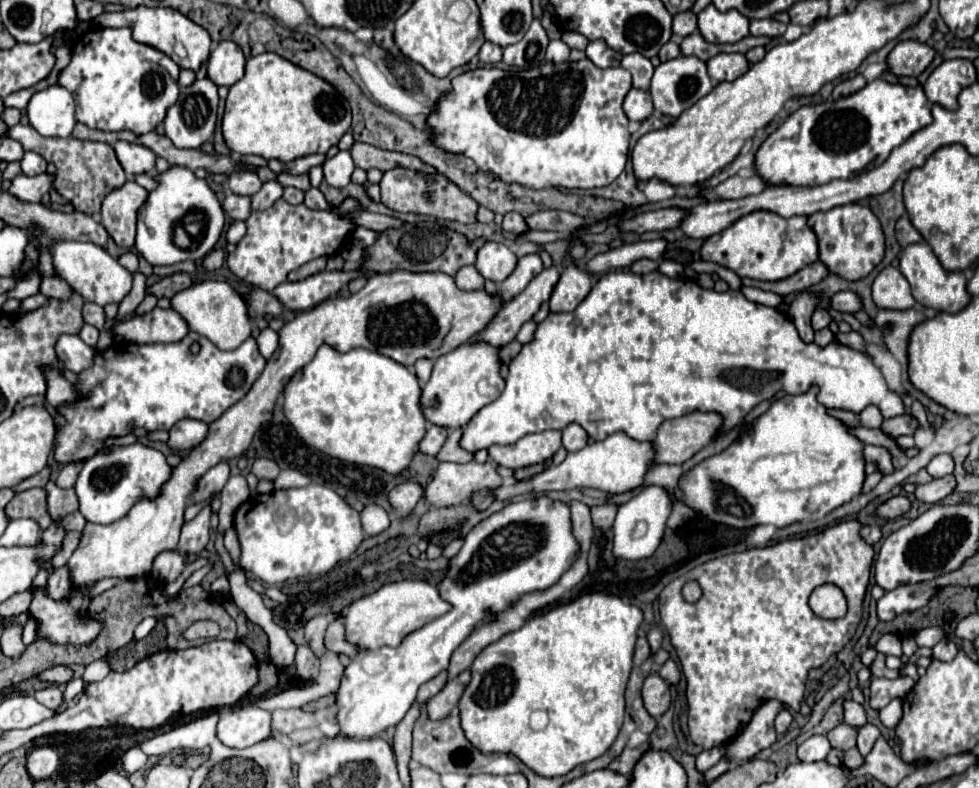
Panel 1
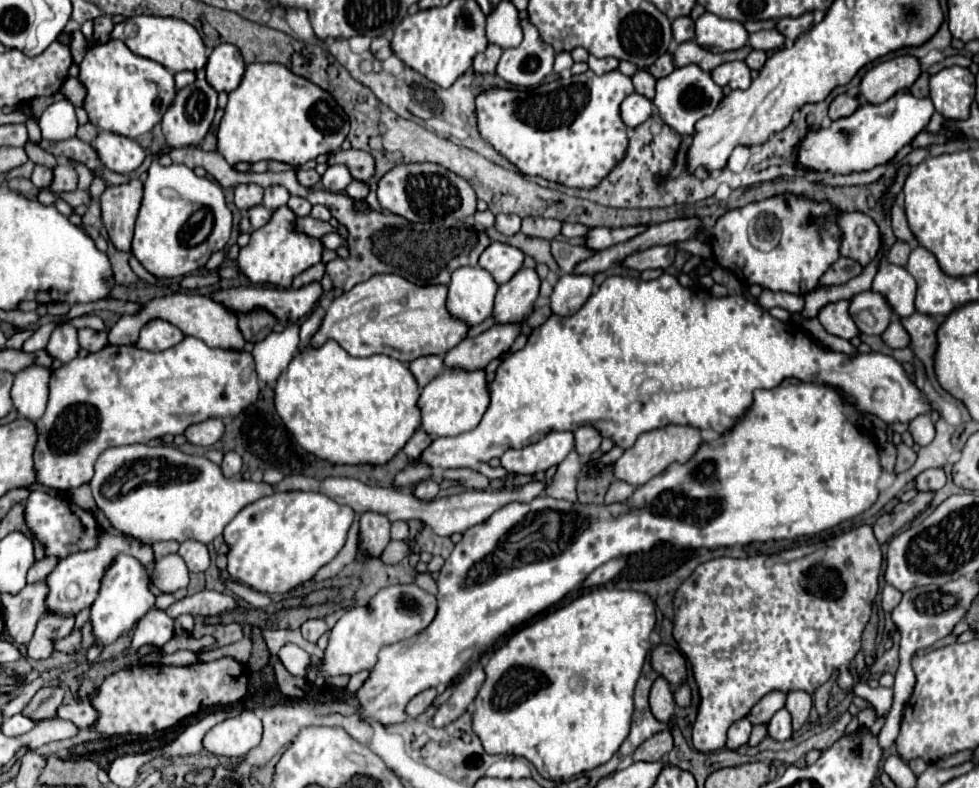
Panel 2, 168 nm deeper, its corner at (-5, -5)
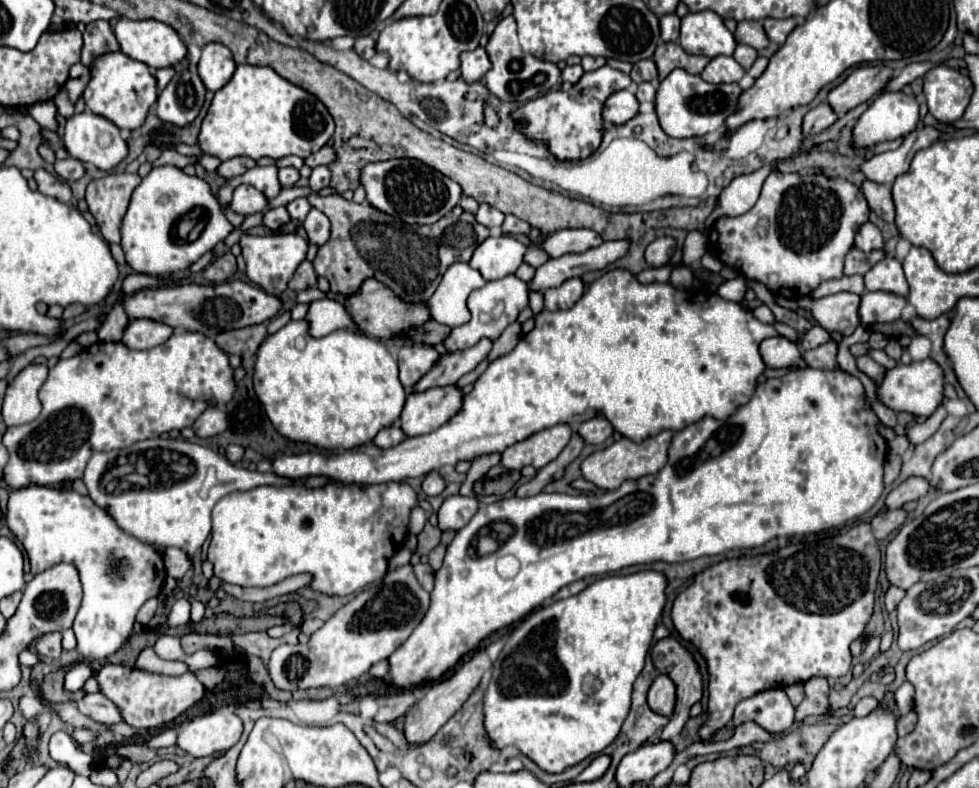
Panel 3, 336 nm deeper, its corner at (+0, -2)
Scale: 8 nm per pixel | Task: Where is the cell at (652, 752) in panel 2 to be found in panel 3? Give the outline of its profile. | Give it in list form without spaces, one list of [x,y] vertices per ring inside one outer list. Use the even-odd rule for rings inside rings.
[[[671,636],[659,640],[659,642],[651,648],[651,660],[653,660],[655,668],[657,668],[661,674],[669,676],[669,678],[675,682],[675,686],[677,686],[677,704],[675,704],[675,712],[673,712],[669,724],[663,728],[663,734],[661,734],[661,738],[659,738],[659,740],[673,740],[675,736],[679,736],[683,724],[687,722],[691,706],[703,698],[703,678],[701,678],[699,664],[695,662],[693,654],[691,654],[685,646],[681,646],[675,638],[671,638]]]

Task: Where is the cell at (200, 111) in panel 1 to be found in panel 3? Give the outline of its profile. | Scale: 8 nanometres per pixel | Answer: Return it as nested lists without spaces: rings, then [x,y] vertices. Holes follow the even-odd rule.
[[[177,68],[171,82],[159,94],[157,116],[163,122],[185,126],[197,118],[203,102],[205,86],[201,78],[187,68]]]

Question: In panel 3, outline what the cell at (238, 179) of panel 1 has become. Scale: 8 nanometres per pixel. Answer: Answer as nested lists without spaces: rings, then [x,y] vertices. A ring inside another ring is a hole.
[[[241,184],[235,188],[233,192],[233,200],[231,200],[231,210],[243,216],[261,212],[267,208],[267,198],[265,194],[261,194],[257,188],[249,186],[249,184]]]

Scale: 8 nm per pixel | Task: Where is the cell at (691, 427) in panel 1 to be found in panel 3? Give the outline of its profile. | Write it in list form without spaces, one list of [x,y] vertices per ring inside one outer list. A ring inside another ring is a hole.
[[[665,430],[665,432],[661,432],[653,438],[647,438],[641,444],[635,444],[629,438],[621,438],[621,440],[613,442],[611,446],[597,450],[591,456],[587,456],[581,462],[581,474],[583,474],[585,480],[593,482],[597,488],[617,490],[625,480],[637,480],[641,476],[655,474],[657,470],[661,470],[661,466],[667,462],[667,448],[669,448],[671,438],[673,438],[671,430]]]

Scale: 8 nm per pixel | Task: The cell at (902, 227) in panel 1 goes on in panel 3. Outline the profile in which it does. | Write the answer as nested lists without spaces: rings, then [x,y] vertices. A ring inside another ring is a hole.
[[[863,180],[861,188],[869,202],[869,208],[885,222],[893,222],[895,208],[893,208],[893,200],[891,200],[891,188],[887,184],[877,184],[873,180]]]

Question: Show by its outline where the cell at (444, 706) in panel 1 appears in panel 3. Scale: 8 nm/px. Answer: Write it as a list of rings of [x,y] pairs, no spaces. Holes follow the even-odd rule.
[[[479,650],[479,652],[475,652],[475,656],[471,660],[463,662],[451,678],[429,686],[427,692],[423,694],[423,698],[415,706],[411,706],[409,714],[405,716],[405,740],[409,744],[419,744],[419,746],[429,742],[437,734],[437,730],[463,706],[463,702],[479,686],[479,680],[485,674],[485,670],[489,670],[489,666],[491,666],[491,660],[487,658],[485,650]]]

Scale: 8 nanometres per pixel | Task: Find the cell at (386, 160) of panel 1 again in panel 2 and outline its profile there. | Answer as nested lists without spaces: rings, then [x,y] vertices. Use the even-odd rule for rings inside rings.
[[[350,149],[350,151],[336,151],[332,159],[328,159],[328,165],[336,165],[336,163],[344,163],[354,179],[362,179],[368,181],[374,175],[374,157],[370,157],[370,153],[366,151],[358,151],[358,149]]]

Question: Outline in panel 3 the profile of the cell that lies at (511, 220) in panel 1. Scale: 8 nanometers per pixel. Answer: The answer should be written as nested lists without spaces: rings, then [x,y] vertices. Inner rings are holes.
[[[479,204],[479,210],[475,212],[475,218],[477,218],[477,222],[479,224],[483,224],[483,226],[487,226],[487,228],[499,228],[501,224],[503,224],[503,218],[505,218],[505,214],[503,212],[499,212],[497,208],[493,208],[493,206],[489,206],[489,204]]]

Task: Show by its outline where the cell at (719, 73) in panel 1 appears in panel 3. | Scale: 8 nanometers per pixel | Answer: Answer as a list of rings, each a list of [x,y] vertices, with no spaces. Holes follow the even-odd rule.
[[[715,56],[709,60],[705,70],[701,72],[701,78],[705,82],[739,82],[745,70],[735,62],[733,56]]]

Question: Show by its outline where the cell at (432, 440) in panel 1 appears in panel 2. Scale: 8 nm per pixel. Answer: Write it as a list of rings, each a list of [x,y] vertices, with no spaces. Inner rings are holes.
[[[418,429],[402,451],[408,453],[412,459],[418,459],[422,455],[422,449],[426,449],[426,445],[430,445],[430,441],[432,441],[432,437],[424,429]]]

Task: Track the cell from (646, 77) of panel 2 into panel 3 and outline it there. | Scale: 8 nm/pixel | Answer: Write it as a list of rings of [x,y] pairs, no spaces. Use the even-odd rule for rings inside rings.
[[[643,82],[643,84],[639,84],[637,90],[635,90],[635,98],[637,98],[639,102],[655,100],[655,92],[657,92],[655,84],[651,84],[651,82]]]

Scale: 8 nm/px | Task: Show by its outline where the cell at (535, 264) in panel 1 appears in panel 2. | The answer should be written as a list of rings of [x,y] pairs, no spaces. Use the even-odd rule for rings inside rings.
[[[520,269],[508,283],[498,287],[494,303],[496,323],[524,321],[534,309],[534,301],[540,291],[540,277],[536,269]]]

